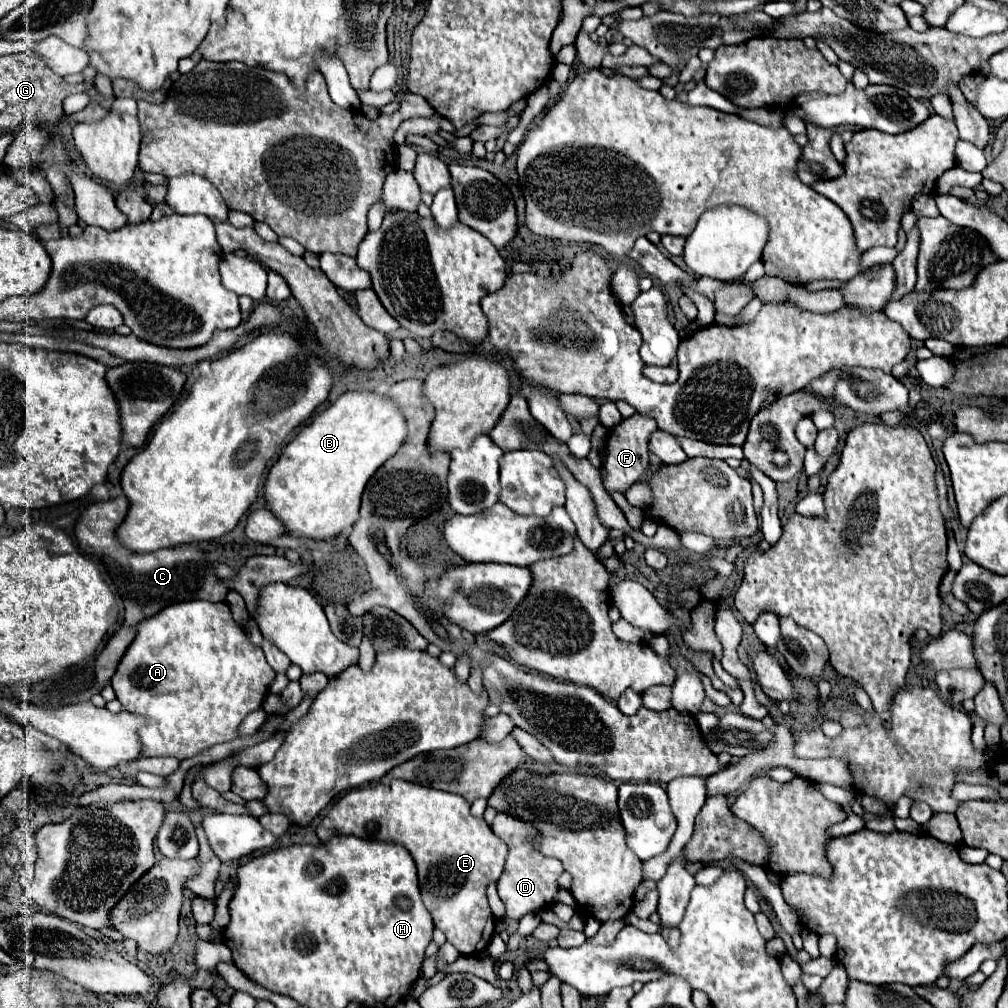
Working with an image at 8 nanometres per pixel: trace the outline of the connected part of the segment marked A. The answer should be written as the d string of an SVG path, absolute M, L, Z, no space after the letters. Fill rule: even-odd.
M186 601L170 605L136 625L136 639L112 677L112 689L126 711L146 719L138 731L142 757L176 757L184 761L212 745L236 739L244 717L262 707L274 677L276 671L268 667L262 649L250 643L242 625L232 619L226 603Z

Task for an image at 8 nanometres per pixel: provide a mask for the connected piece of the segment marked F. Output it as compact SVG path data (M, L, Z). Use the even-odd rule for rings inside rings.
M640 413L632 415L627 419L622 419L620 425L612 427L606 435L606 443L602 449L602 469L604 473L604 487L606 491L612 493L626 493L634 483L638 483L642 479L642 475L646 473L648 465L650 465L650 449L648 449L648 439L650 435L656 431L656 421L648 419Z

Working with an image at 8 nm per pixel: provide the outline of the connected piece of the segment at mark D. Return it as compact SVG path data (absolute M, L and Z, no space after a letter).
M498 813L492 821L492 831L508 845L506 865L502 877L498 879L498 895L506 905L504 919L522 919L528 913L550 909L556 901L558 877L564 873L564 867L558 859L540 855L540 851L536 851L536 827L532 827L532 823L524 823L522 819L514 819L514 815Z

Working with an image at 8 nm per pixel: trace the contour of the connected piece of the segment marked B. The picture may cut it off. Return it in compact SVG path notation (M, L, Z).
M346 391L326 411L318 413L306 427L302 427L302 431L284 447L280 459L272 465L264 485L264 497L272 513L278 515L288 533L300 533L302 537L324 541L340 535L356 523L360 497L368 479L384 461L396 455L404 445L406 433L408 423L404 413L396 403L392 403L392 399L374 391Z

